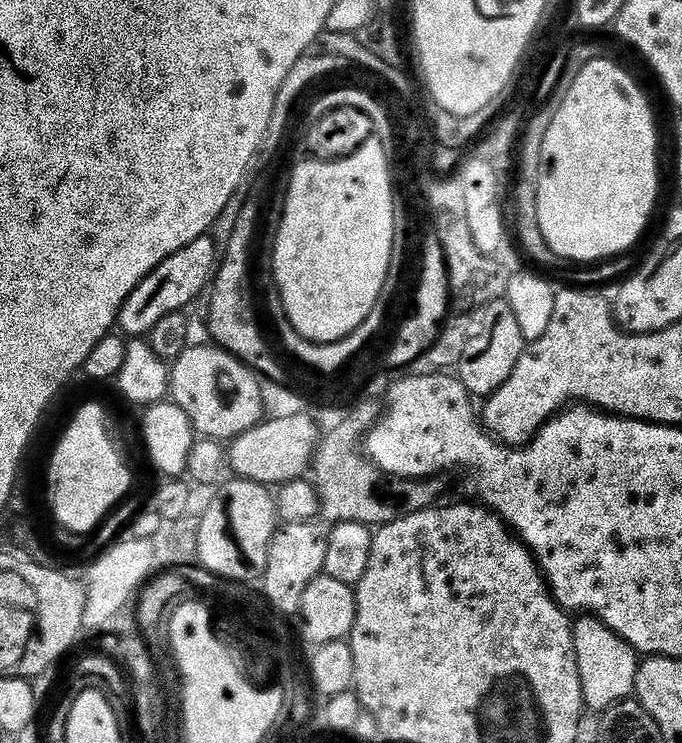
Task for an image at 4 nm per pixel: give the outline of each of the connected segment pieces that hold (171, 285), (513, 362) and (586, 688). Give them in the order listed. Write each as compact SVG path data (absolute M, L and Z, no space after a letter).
M206 235L190 242L190 246L182 246L178 254L170 254L170 258L166 258L146 278L142 278L120 311L118 328L125 337L147 337L154 326L166 318L166 314L184 312L187 304L194 303L203 292L205 295L218 267L218 248L216 252L216 244L212 239L211 235Z
M507 299L495 300L492 305L483 309L480 318L480 329L477 327L473 331L462 354L458 378L473 397L487 398L495 394L498 386L502 386L502 382L506 382L510 374L514 374L514 366L518 366L518 358L522 358L526 341L522 338L518 317Z
M584 614L573 623L572 637L584 702L591 711L593 708L593 713L599 714L613 708L635 693L638 653L617 632L610 630L595 616Z

